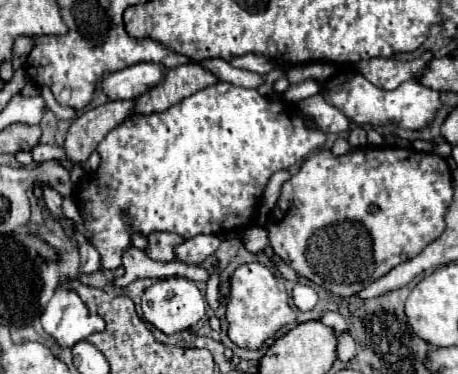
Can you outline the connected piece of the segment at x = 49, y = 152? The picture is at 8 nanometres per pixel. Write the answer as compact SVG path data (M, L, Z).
M37 145L33 151L33 161L35 163L43 163L43 161L51 161L51 159L63 159L63 167L67 171L71 171L73 163L67 159L67 153L63 151L63 147L57 147L57 145Z

